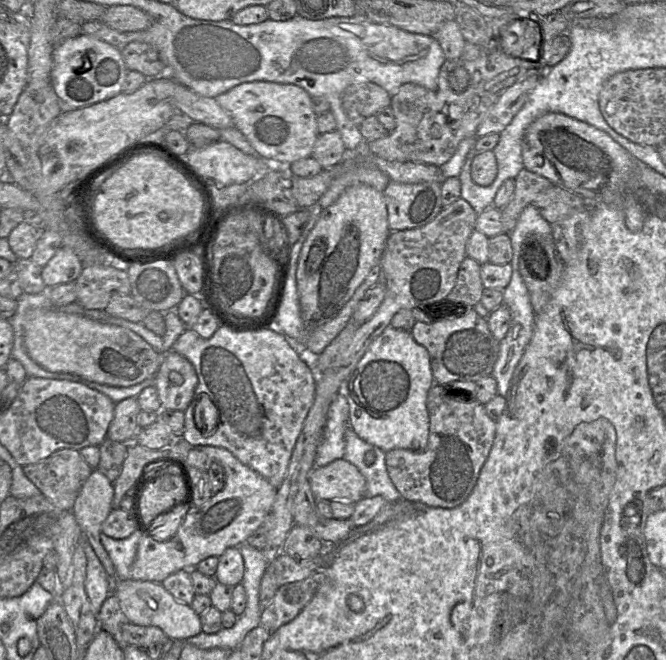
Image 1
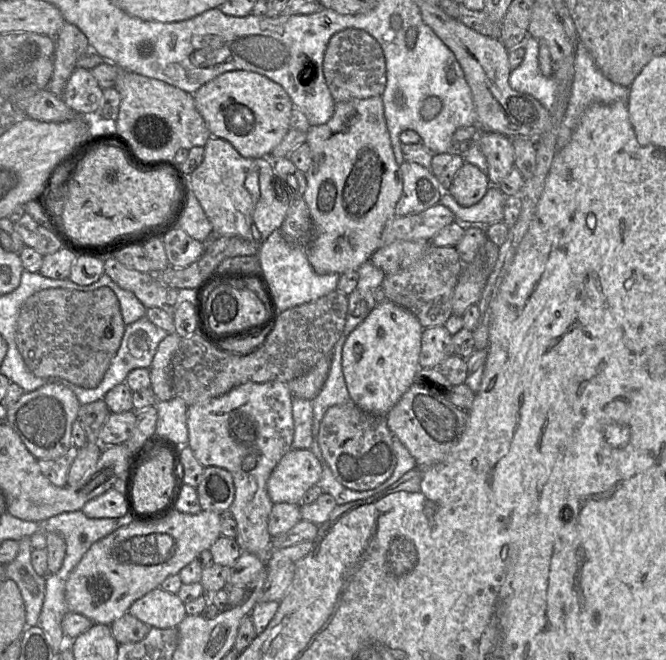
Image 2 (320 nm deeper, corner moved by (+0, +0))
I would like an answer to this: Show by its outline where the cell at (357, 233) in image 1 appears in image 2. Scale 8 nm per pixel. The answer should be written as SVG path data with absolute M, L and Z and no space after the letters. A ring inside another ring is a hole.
M382 96L336 103L334 114L327 123L319 126L310 126L307 131L306 143L311 150L312 165L306 173L307 187L303 198L309 208L313 221L313 238L306 249L307 258L314 271L319 275L330 273L343 274L352 270L357 271L363 263L370 261L373 253L380 248L380 239L384 226L388 220L396 216L396 205L403 192L403 175L401 174L400 165L397 164L393 152L384 114Z

